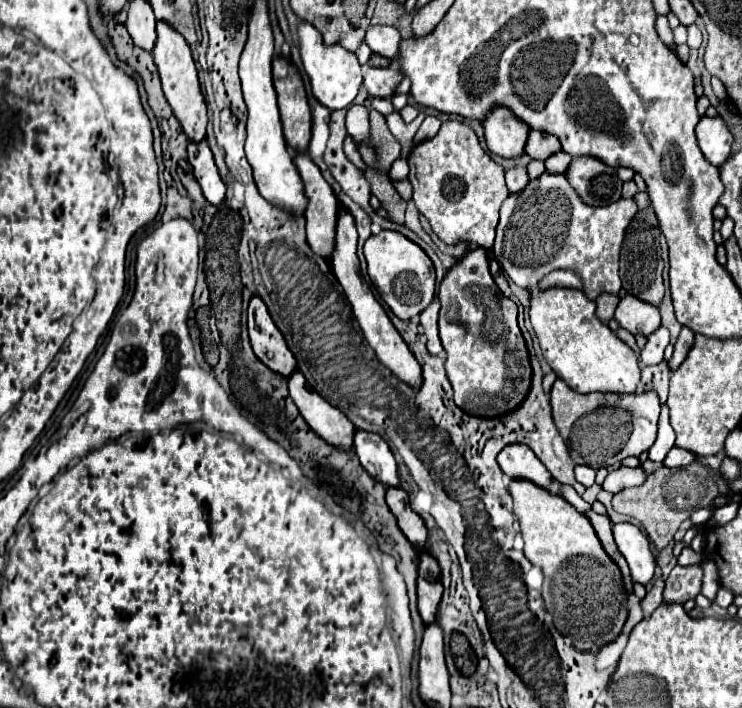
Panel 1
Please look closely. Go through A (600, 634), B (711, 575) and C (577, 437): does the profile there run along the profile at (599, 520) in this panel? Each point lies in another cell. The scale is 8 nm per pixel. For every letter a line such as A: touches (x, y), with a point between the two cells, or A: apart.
A: touches (607, 553)
B: apart
C: apart

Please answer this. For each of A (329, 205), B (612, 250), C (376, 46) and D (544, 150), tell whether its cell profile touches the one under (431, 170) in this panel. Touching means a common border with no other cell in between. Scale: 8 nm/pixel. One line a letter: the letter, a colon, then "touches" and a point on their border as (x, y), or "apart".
A: apart
B: touches (497, 222)
C: apart
D: apart

